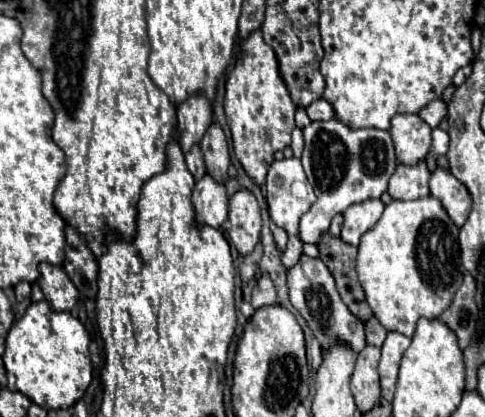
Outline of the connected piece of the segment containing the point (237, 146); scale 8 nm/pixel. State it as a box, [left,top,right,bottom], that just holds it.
[225,30,297,188]

